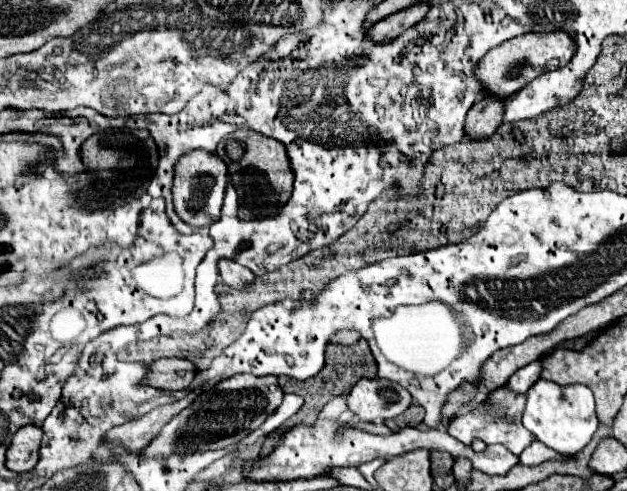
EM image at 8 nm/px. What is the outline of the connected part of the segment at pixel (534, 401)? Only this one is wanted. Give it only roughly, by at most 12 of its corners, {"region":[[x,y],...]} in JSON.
{"region":[[538,380],[522,424],[558,454],[580,452],[598,418],[588,386]]}

